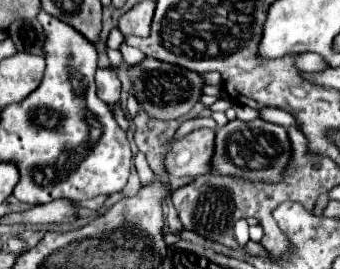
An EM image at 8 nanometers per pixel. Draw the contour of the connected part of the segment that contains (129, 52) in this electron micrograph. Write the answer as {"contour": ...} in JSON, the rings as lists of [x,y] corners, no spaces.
{"contour":[[[125,41],[121,43],[121,55],[123,55],[123,59],[125,59],[125,63],[127,65],[135,65],[135,63],[139,63],[145,55],[143,53],[139,53],[139,49],[135,49],[135,47],[131,47],[131,45],[127,45]]]}

